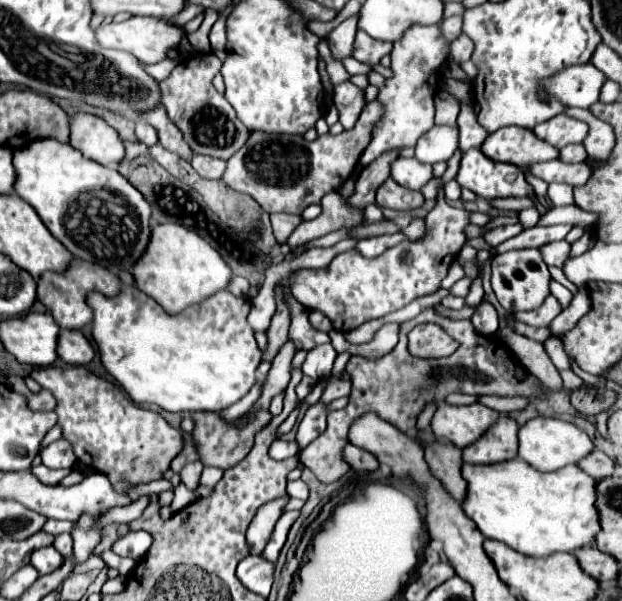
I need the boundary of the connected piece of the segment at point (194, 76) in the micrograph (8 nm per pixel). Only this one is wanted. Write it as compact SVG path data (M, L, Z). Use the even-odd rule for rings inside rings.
M197 54L181 60L169 78L165 78L161 86L161 104L165 106L173 124L183 132L185 142L195 154L207 154L221 160L227 160L235 154L249 138L247 126L237 118L231 104L225 100L221 92L215 90L213 78L221 70L221 60L215 54Z

